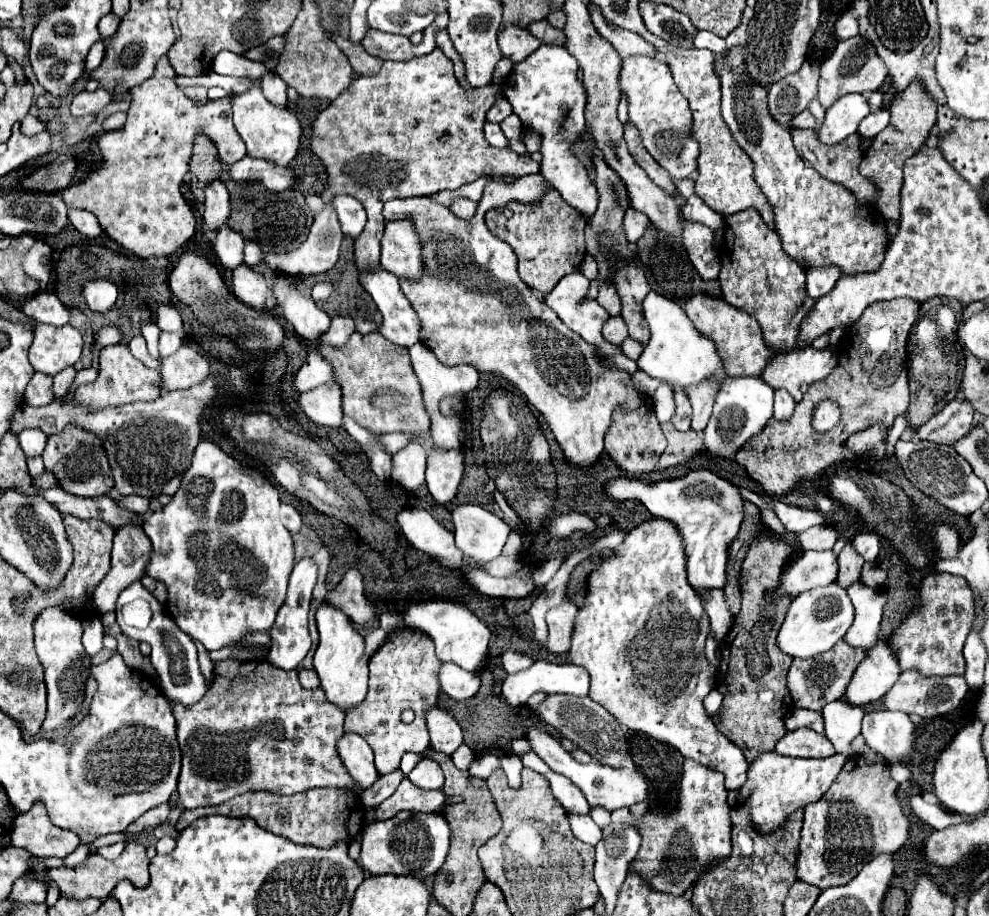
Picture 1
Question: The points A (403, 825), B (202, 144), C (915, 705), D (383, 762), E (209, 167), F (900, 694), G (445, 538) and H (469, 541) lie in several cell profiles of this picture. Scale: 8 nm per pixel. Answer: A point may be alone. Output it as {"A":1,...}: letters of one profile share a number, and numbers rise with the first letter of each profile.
{"A":1,"B":2,"C":3,"D":4,"E":2,"F":3,"G":5,"H":6}

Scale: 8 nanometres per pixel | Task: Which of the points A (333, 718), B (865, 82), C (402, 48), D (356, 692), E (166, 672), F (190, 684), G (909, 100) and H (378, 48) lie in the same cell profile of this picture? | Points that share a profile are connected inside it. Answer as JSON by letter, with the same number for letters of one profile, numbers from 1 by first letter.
{"A":1,"B":2,"C":3,"D":4,"E":5,"F":5,"G":6,"H":3}

